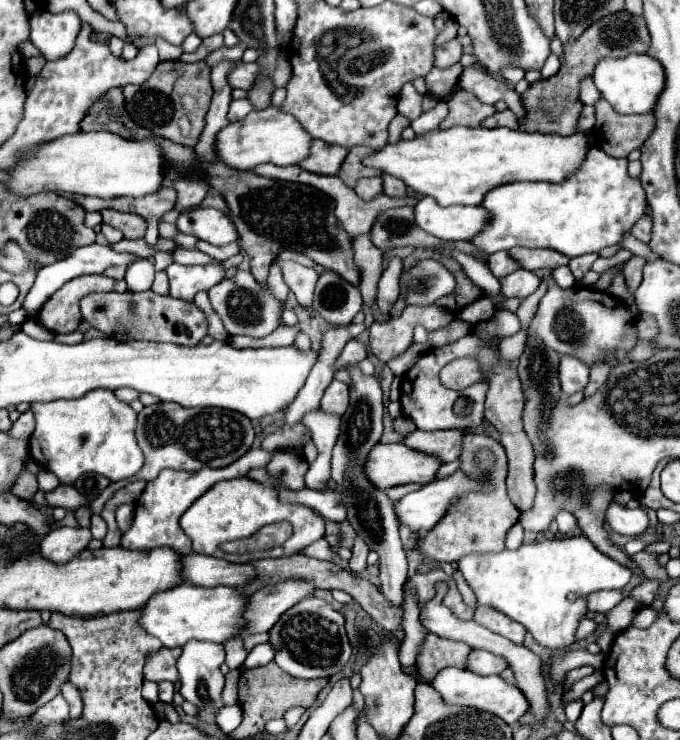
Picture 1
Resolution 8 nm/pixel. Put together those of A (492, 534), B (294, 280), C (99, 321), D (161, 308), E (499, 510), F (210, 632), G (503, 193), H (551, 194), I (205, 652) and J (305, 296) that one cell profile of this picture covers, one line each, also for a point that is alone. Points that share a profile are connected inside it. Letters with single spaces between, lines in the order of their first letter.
A E
B J
C D
F
G H
I

